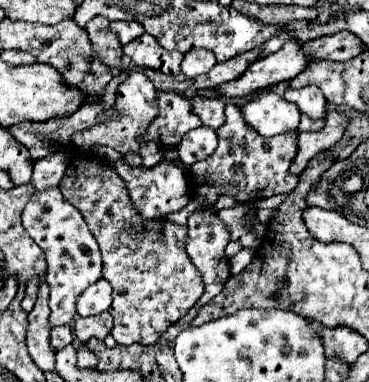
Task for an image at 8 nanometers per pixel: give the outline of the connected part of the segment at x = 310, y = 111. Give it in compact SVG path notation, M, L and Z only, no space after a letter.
M307 85L307 87L299 89L299 91L287 89L283 97L287 101L295 103L299 107L299 111L307 113L311 119L323 119L325 113L327 113L327 109L325 109L327 101L323 99L323 93L315 85Z

